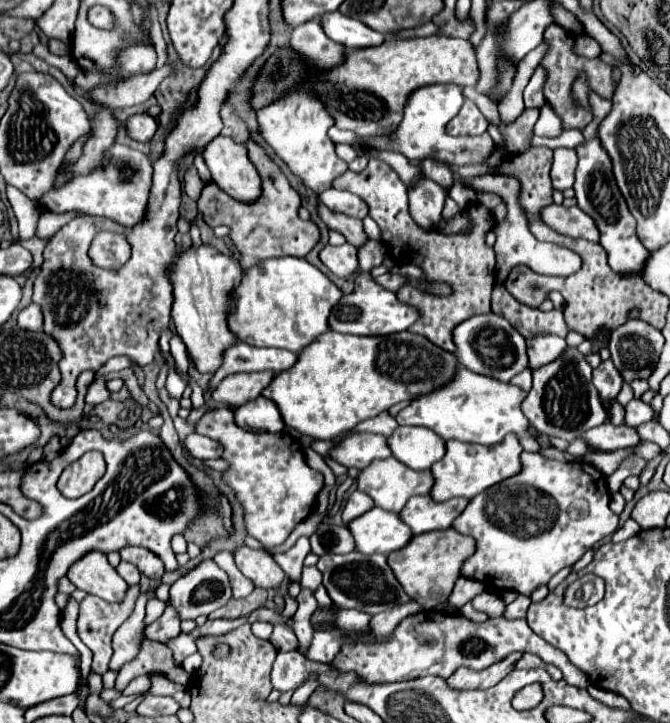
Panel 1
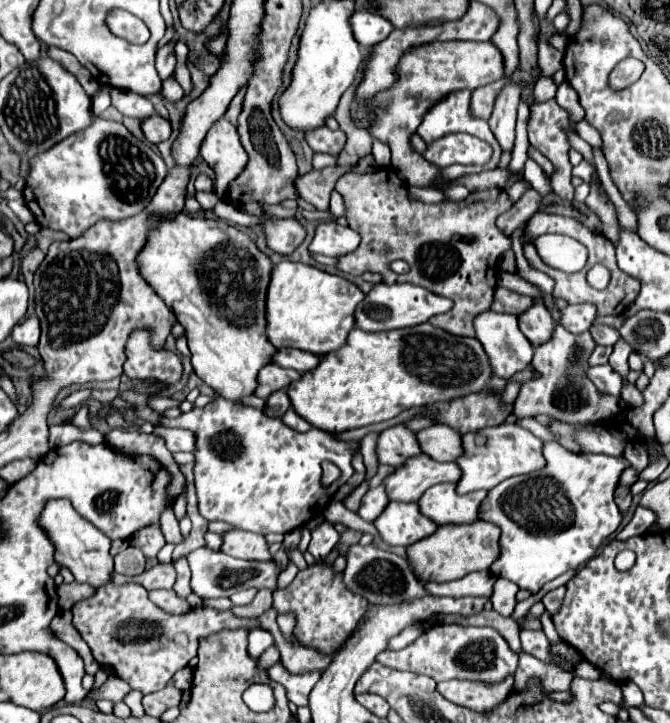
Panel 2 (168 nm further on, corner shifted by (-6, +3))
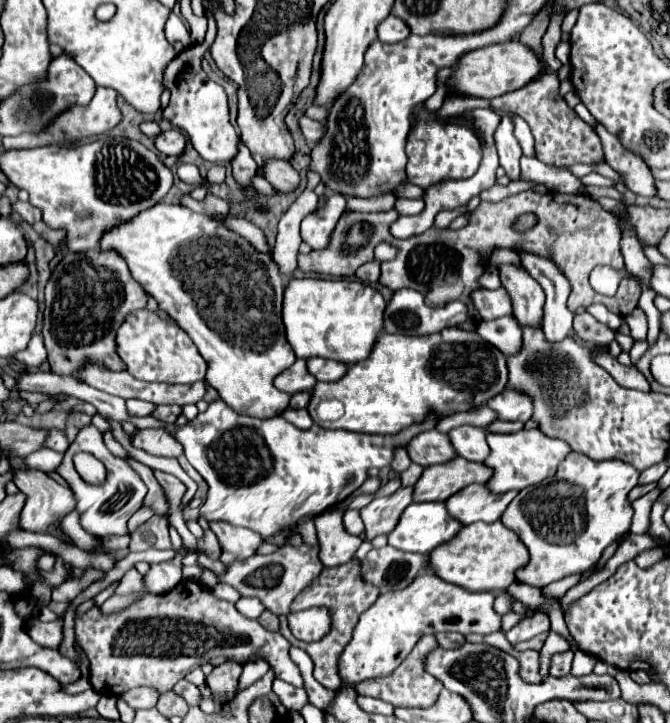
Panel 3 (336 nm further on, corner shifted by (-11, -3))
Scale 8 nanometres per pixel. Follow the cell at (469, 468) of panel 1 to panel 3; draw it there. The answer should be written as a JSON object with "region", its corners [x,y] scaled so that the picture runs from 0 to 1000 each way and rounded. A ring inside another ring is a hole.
{"region":[[[803,592],[776,595],[776,598],[767,598],[767,600],[734,600],[734,598],[728,598],[725,609],[731,614],[731,631],[722,636],[722,645],[737,650],[734,661],[725,667],[725,675],[734,683],[749,683],[749,680],[758,680],[758,678],[779,678],[785,672],[809,667],[818,658],[827,658],[833,642],[851,625],[845,611],[818,606]]]}

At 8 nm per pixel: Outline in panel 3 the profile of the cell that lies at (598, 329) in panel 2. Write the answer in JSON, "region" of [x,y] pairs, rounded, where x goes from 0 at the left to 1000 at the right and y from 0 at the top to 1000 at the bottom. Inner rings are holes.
{"region":[[[878,432],[857,437],[857,459],[884,479],[904,481],[904,479],[910,479],[916,473],[916,456],[896,448]]]}

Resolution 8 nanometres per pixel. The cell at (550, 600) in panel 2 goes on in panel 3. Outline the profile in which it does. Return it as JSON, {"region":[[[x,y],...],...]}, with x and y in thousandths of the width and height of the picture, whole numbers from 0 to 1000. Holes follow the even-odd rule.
{"region":[[[821,871],[821,874],[818,874],[815,888],[812,888],[809,899],[806,899],[806,932],[818,935],[818,918],[821,918],[821,907],[824,907],[824,905],[830,905],[830,902],[845,902],[845,899],[851,899],[848,885],[845,885],[839,877],[833,877],[833,874]]]}

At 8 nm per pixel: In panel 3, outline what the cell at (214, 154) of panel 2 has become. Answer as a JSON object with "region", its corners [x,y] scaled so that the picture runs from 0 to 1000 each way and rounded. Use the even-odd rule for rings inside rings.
{"region":[[[313,22],[304,61],[275,66],[251,89],[248,102],[245,102],[245,116],[254,122],[257,133],[254,133],[254,141],[251,141],[251,147],[245,149],[242,158],[245,158],[248,166],[254,166],[257,174],[266,174],[272,183],[281,185],[287,202],[293,205],[293,210],[307,224],[343,227],[355,213],[358,191],[355,191],[355,185],[352,185],[352,180],[349,180],[349,174],[343,172],[343,163],[340,163],[340,136],[337,136],[331,119],[310,111],[304,97],[299,94],[301,75],[313,66],[319,50],[322,50],[322,33],[319,33],[319,25]],[[266,97],[269,97],[269,102],[266,102]]]}

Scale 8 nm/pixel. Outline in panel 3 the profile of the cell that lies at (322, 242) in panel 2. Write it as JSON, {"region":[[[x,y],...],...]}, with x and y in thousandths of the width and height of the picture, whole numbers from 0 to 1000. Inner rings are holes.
{"region":[[[496,266],[490,271],[490,279],[484,288],[475,288],[472,293],[460,296],[451,304],[451,332],[466,346],[490,343],[499,315],[501,315],[501,307],[507,304],[507,296],[513,288],[516,288],[516,271]]]}

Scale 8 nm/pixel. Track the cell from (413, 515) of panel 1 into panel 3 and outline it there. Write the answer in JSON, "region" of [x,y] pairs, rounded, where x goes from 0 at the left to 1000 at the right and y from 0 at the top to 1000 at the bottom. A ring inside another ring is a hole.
{"region":[[[704,669],[687,678],[684,683],[675,683],[669,692],[663,692],[663,700],[669,711],[684,719],[687,725],[704,725],[704,722],[740,722],[746,711],[755,705],[758,694],[773,680],[752,680],[752,683],[731,683],[722,669]]]}

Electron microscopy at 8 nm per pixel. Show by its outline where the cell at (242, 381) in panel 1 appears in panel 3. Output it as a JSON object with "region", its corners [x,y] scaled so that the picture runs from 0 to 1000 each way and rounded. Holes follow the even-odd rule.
{"region":[[[442,498],[430,512],[415,517],[409,526],[409,534],[427,545],[460,542],[460,539],[466,539],[469,531],[472,531],[472,526],[466,523],[466,517],[460,517],[454,498]]]}

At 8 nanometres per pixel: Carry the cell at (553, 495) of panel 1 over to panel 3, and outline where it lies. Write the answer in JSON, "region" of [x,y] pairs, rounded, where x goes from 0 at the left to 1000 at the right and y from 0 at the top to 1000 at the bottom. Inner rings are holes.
{"region":[[[851,625],[833,645],[830,658],[776,678],[746,716],[755,730],[773,739],[773,744],[791,763],[785,783],[770,788],[770,802],[797,813],[809,813],[842,797],[884,788],[893,780],[901,758],[925,739],[934,739],[940,733],[943,700],[937,693],[937,682],[952,669],[954,658],[954,651],[940,642],[931,642],[928,636],[890,639],[866,625]]]}

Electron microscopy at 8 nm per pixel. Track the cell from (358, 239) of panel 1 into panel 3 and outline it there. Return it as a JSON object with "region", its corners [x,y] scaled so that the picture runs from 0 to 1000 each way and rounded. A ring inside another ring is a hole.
{"region":[[[406,221],[397,227],[397,249],[415,263],[415,266],[436,266],[448,257],[448,241],[436,232],[433,224]]]}

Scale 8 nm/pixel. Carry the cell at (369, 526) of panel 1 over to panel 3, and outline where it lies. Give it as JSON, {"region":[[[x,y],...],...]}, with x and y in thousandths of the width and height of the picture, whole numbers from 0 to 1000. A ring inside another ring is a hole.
{"region":[[[615,694],[597,714],[591,730],[579,739],[579,752],[603,761],[642,766],[654,752],[681,741],[687,722],[669,714],[657,694]]]}

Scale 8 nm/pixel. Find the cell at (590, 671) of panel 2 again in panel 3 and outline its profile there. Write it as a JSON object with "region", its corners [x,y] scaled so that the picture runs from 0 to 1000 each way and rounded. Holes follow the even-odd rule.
{"region":[[[860,899],[857,902],[857,918],[854,918],[854,935],[875,935],[887,927],[890,913],[881,913],[872,902]]]}

